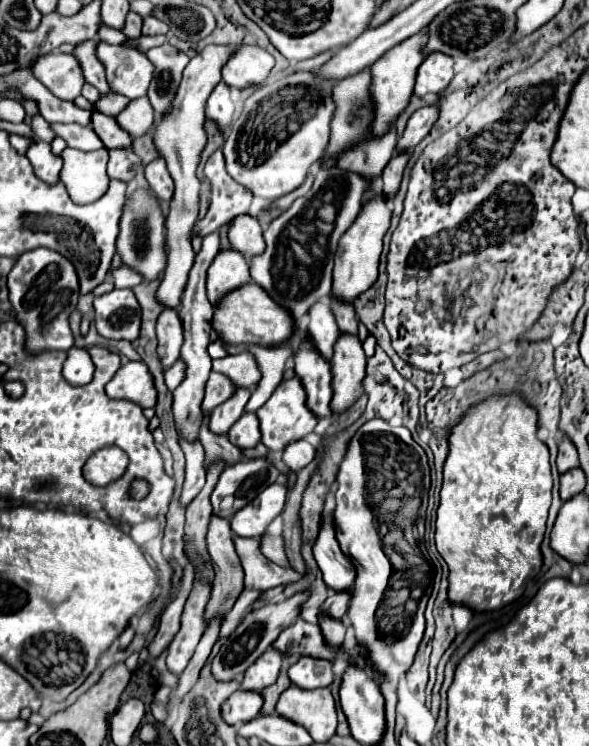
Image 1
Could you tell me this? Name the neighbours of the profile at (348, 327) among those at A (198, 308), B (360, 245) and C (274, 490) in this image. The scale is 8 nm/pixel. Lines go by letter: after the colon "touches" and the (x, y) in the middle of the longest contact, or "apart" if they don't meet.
A: apart
B: touches (341, 301)
C: apart

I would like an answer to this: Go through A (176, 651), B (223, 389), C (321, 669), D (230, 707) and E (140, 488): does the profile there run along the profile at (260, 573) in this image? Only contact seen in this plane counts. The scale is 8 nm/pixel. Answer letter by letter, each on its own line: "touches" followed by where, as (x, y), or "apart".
A: apart
B: apart
C: apart
D: apart
E: apart

